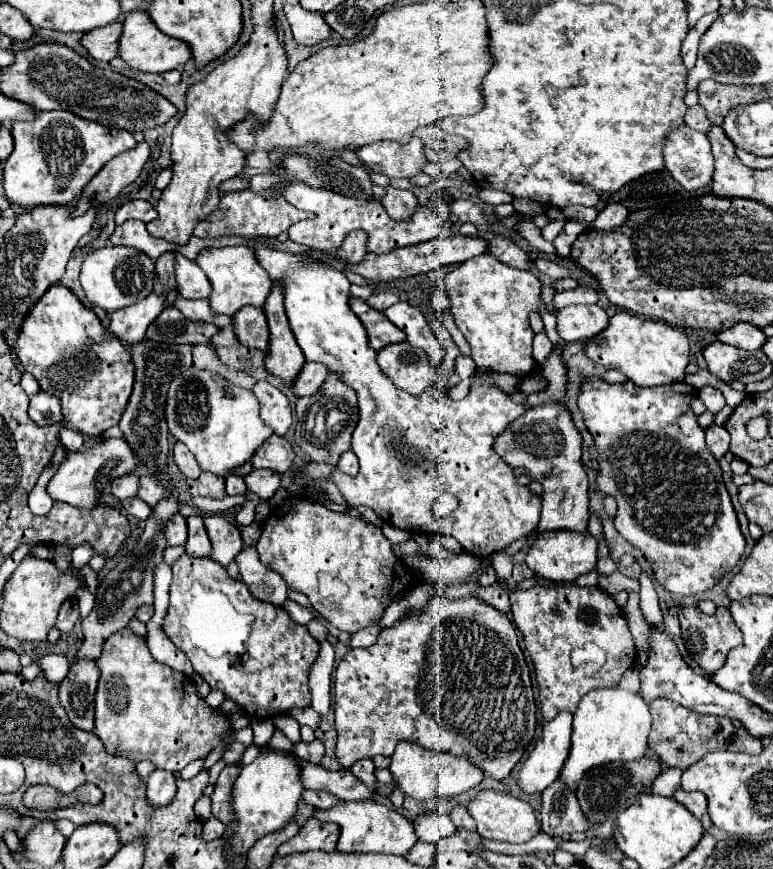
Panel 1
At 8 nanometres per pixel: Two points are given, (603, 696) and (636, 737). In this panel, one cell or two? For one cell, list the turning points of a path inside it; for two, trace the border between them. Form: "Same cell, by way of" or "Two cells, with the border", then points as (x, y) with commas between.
Same cell, by way of (627, 711)

